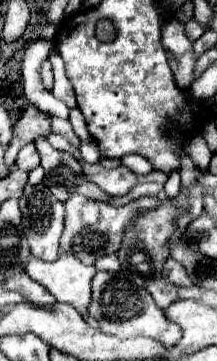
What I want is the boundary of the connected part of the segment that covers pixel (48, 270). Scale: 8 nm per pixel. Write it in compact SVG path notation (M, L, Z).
M64 254L56 262L44 262L32 256L26 272L32 280L42 284L58 302L72 304L82 314L82 318L88 320L92 278L96 274L94 266L82 264L72 254Z

